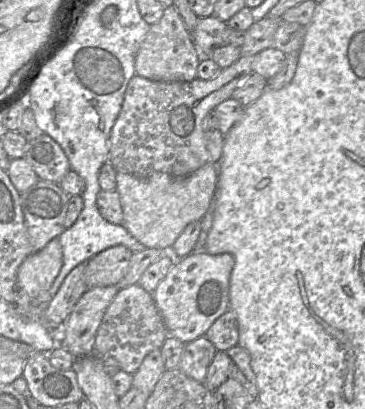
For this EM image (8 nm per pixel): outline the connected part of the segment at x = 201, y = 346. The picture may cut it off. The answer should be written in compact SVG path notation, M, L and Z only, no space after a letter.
M201 336L185 344L178 369L186 376L203 383L216 352L207 337Z

